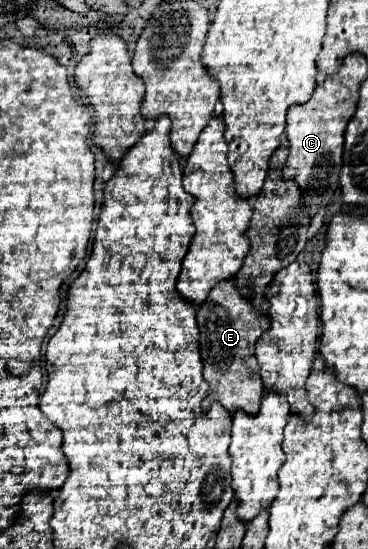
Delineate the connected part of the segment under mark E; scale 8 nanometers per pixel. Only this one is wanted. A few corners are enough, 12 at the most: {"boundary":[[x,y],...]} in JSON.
{"boundary":[[232,280],[196,312],[208,384],[256,380],[268,316]]}

